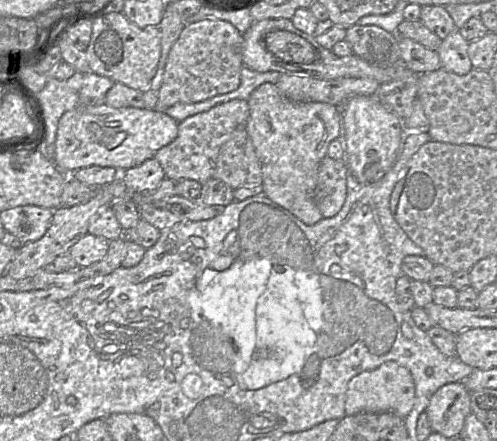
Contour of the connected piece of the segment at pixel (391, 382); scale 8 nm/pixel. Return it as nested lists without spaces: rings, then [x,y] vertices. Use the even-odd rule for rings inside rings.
[[[388,361],[374,370],[363,371],[348,383],[345,414],[361,412],[389,412],[405,418],[415,402],[415,383],[410,371],[395,361]]]

